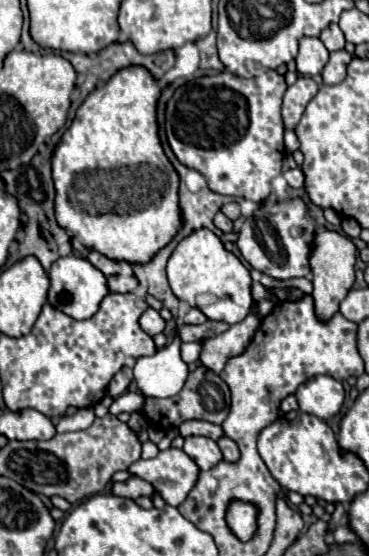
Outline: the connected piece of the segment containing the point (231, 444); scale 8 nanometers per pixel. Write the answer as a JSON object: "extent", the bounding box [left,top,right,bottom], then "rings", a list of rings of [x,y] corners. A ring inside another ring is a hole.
{"extent":[218,436,240,462],"rings":[[[222,436],[222,438],[218,440],[218,446],[220,446],[222,456],[224,456],[224,460],[226,460],[226,462],[236,462],[236,460],[240,458],[240,450],[238,450],[236,442],[234,442],[234,440],[230,440],[228,436]]]}

